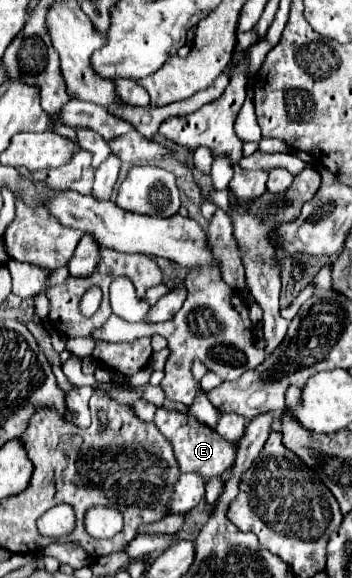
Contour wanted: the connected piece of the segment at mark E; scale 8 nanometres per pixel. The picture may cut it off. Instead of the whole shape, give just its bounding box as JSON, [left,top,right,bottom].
[154,408,234,482]

